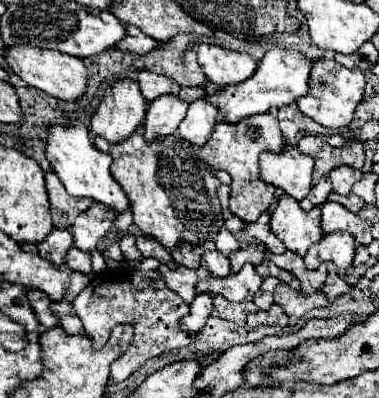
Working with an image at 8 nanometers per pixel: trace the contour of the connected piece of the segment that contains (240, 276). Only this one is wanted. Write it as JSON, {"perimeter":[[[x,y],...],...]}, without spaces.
{"perimeter":[[[248,262],[244,264],[244,268],[240,272],[232,272],[228,278],[220,278],[220,276],[210,276],[206,280],[200,280],[196,284],[198,292],[210,292],[210,294],[222,294],[224,298],[232,300],[232,302],[244,302],[244,300],[252,300],[252,296],[256,294],[256,290],[262,284],[262,276],[256,274],[254,266]]]}

